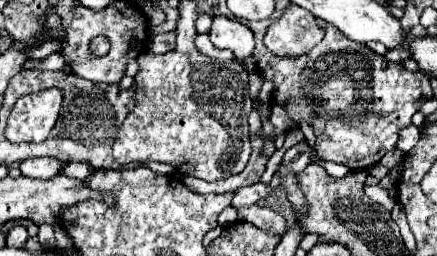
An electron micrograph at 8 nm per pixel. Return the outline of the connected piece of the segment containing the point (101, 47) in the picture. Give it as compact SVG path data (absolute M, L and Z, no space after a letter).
M98 36L90 43L90 52L95 57L104 57L110 51L110 41L106 41L106 37Z

